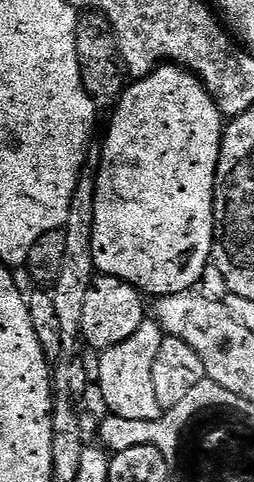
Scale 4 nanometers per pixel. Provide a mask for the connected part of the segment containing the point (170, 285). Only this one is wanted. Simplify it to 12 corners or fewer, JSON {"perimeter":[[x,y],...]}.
{"perimeter":[[133,79],[94,176],[92,257],[152,298],[212,259],[221,114]]}

